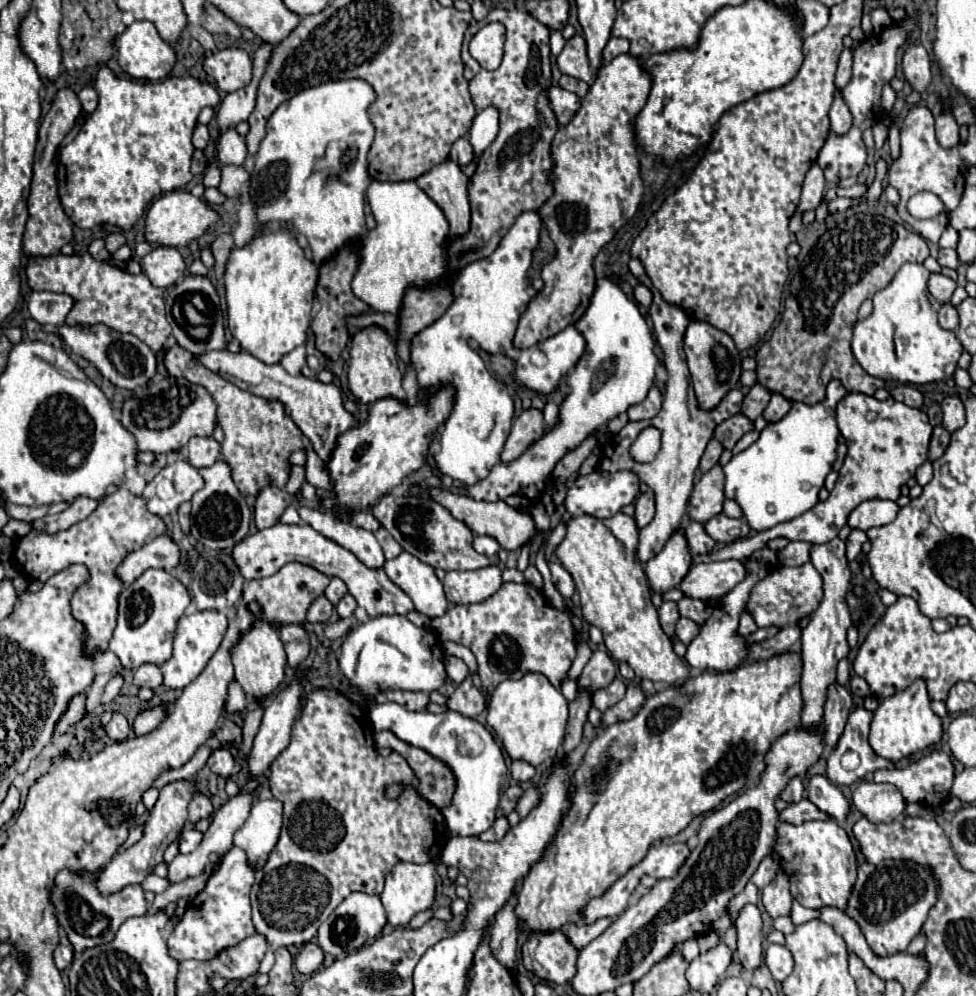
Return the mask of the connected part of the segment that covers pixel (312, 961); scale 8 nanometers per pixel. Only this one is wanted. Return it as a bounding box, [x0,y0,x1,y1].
[295,942,323,974]

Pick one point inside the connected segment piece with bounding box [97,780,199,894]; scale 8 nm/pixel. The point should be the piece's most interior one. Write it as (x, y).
(164, 824)

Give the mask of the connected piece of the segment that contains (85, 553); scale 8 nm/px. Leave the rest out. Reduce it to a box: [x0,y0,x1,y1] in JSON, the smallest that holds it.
[15,486,165,658]

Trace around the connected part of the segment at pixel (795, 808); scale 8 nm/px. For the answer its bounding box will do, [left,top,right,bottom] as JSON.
[779,798,829,824]

